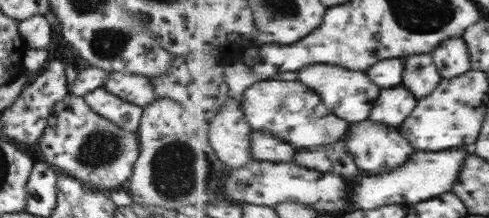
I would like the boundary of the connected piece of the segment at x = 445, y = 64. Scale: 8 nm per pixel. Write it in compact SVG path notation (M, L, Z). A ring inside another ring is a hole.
M464 37L450 38L432 53L443 78L458 78L472 68L471 48Z

